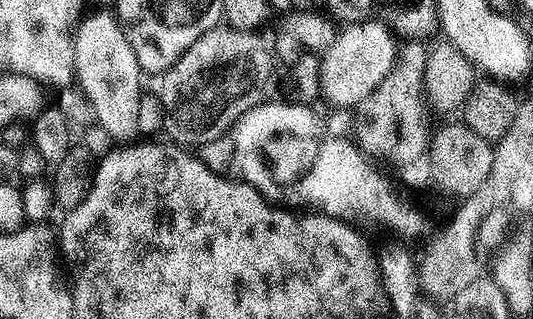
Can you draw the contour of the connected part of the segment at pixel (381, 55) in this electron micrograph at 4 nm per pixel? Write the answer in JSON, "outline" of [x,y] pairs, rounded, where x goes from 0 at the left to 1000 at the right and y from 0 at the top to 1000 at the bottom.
{"outline":[[[677,60],[645,82],[629,135],[602,179],[602,288],[610,310],[625,329],[657,342],[675,329],[743,204],[749,141],[741,125],[735,88],[717,66]]]}

